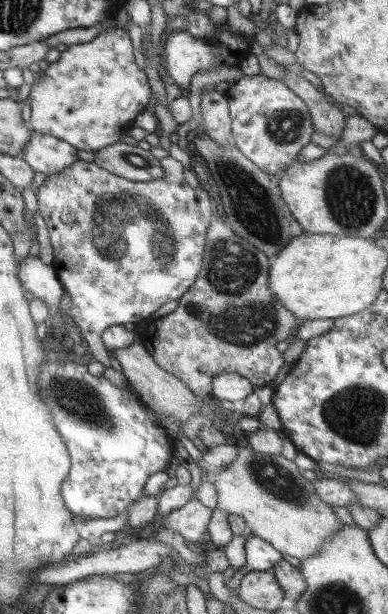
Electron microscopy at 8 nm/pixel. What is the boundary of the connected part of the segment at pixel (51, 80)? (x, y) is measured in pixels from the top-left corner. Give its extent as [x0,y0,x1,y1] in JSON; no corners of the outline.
[28,28,154,152]

